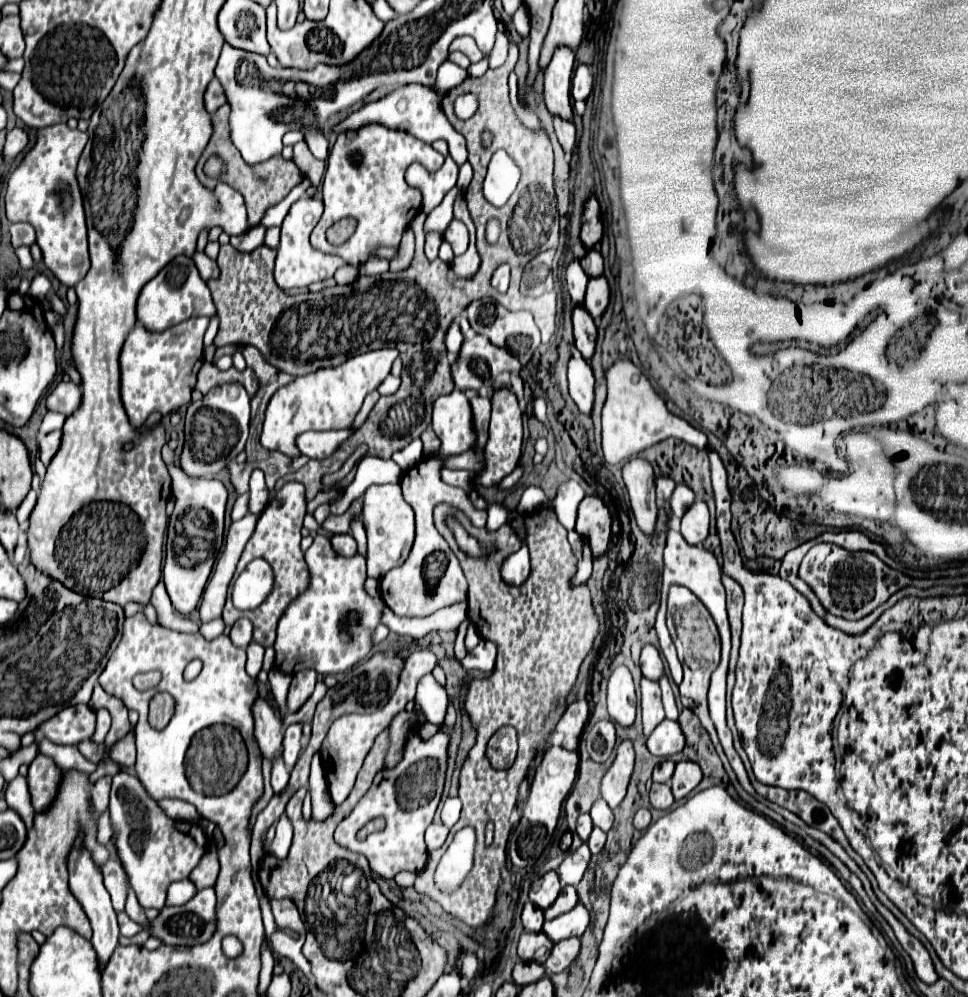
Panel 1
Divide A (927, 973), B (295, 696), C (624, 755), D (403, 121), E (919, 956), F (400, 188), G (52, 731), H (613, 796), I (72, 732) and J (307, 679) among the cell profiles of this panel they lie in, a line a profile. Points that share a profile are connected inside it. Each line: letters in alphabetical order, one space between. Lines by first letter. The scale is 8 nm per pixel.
A E
B J
C H
D
F
G I

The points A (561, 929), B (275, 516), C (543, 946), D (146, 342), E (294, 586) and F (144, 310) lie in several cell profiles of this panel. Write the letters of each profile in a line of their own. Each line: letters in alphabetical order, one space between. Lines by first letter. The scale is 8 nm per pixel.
A
B E
C
D
F

